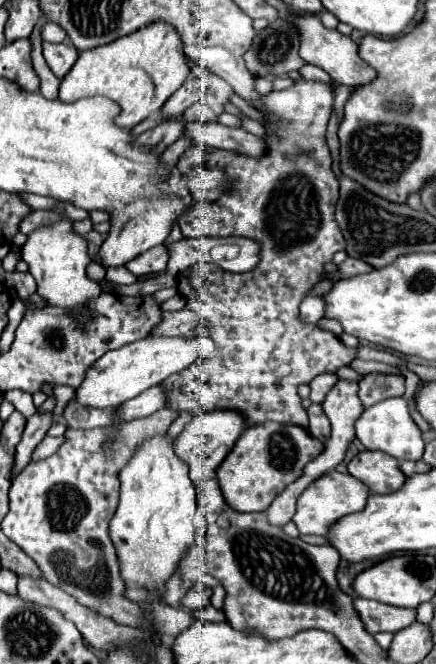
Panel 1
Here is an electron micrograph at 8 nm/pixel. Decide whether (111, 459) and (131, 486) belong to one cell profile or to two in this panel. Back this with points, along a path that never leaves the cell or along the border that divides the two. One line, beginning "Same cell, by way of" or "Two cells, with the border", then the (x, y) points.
Two cells, with the border (116, 509), (119, 505), (119, 488), (121, 485), (119, 472), (123, 470), (123, 466), (127, 466), (127, 462), (135, 454), (135, 450), (138, 449)

